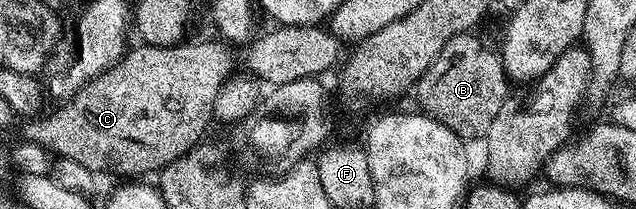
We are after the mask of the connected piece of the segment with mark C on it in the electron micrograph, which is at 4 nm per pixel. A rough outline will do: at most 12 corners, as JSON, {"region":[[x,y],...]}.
{"region":[[224,42],[144,43],[23,133],[97,175],[204,140]]}

